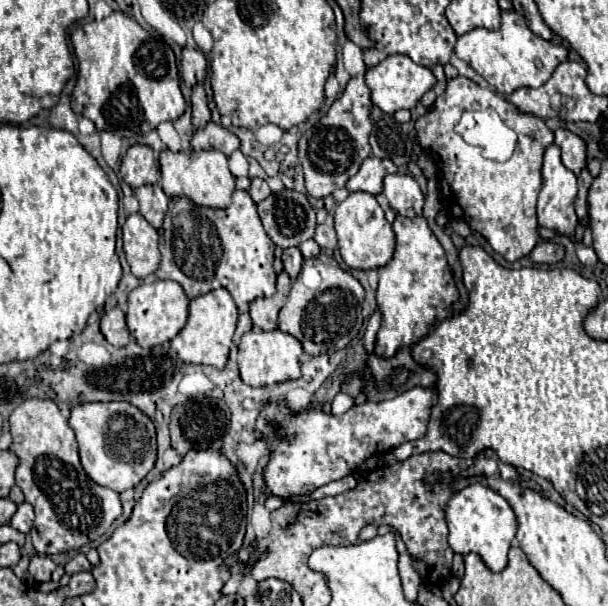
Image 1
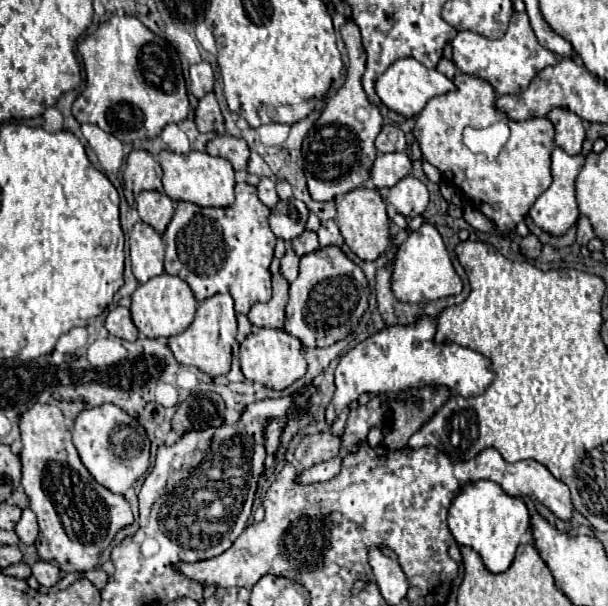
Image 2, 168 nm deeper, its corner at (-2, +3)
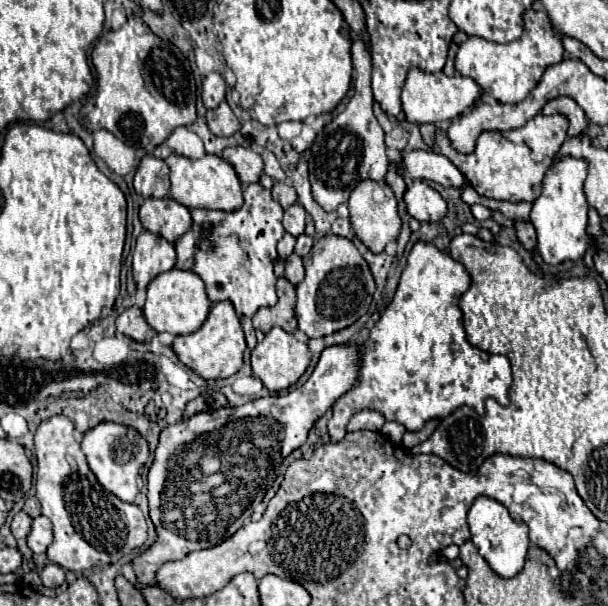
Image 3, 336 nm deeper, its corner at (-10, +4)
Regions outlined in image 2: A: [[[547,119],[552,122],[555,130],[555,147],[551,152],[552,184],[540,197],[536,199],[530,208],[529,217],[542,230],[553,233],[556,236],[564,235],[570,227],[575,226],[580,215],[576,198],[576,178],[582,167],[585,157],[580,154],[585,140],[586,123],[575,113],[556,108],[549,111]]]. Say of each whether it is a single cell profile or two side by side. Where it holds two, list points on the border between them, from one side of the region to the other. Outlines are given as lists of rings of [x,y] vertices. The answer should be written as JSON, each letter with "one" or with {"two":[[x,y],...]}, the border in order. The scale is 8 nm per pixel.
{"A":{"two":[[555,146],[559,146],[569,154],[579,154]]}}

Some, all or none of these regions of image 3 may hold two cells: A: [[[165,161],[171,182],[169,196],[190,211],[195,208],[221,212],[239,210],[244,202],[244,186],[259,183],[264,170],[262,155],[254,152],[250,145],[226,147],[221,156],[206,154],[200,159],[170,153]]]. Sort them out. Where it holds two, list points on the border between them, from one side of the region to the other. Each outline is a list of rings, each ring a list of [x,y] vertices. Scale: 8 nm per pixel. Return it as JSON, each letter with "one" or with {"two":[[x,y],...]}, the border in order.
{"A":{"two":[[220,157],[223,157],[233,168],[243,186]]}}

